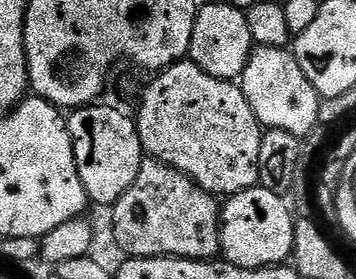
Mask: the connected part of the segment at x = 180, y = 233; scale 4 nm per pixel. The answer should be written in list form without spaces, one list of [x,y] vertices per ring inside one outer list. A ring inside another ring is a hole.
[[[151,158],[145,159],[143,166],[138,170],[138,178],[134,178],[134,186],[130,186],[130,190],[126,190],[126,194],[122,194],[122,198],[114,205],[111,205],[113,214],[113,230],[117,242],[122,246],[122,250],[127,252],[129,257],[137,256],[180,256],[183,260],[215,260],[221,255],[220,250],[220,209],[217,197],[207,192],[186,174],[182,174],[176,168],[171,168],[168,164],[162,163],[160,160]]]

